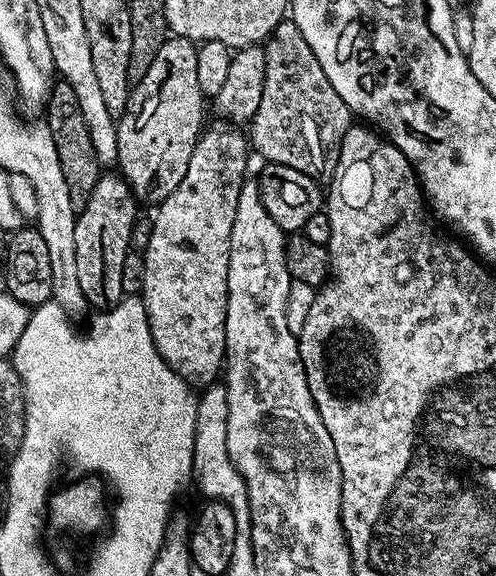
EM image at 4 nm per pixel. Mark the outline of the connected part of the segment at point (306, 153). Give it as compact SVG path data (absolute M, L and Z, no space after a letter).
M293 20L279 22L264 43L266 79L264 96L254 121L249 123L248 138L270 164L296 168L314 182L329 183L340 156L344 132L352 125L352 112L328 84L320 60L308 48L300 28Z

